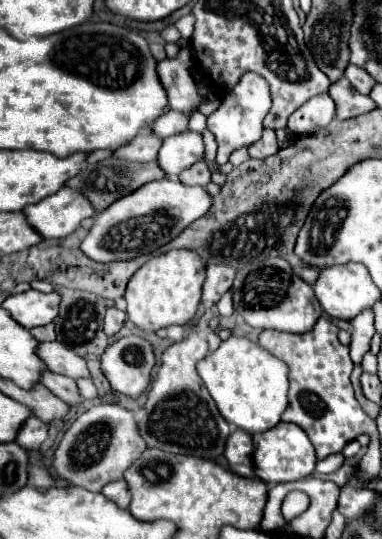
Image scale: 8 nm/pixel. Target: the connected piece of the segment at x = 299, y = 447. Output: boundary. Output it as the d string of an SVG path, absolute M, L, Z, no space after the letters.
M280 421L276 427L262 431L262 433L254 433L252 435L254 441L254 467L256 467L256 475L266 481L268 485L276 485L276 483L286 483L286 481L298 481L308 477L314 471L316 465L316 453L314 447L308 439L308 435L294 423L284 423Z

